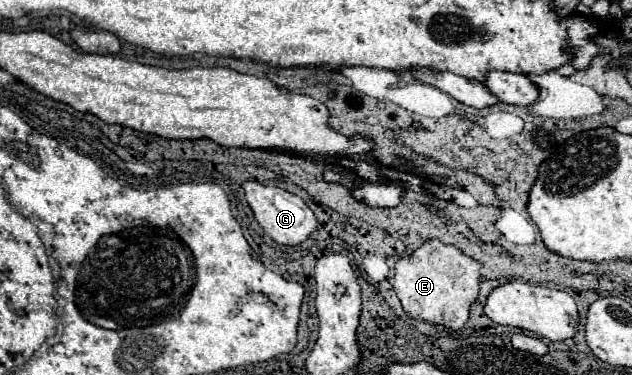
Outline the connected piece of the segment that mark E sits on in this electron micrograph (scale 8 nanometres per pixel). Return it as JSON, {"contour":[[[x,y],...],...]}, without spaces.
{"contour":[[[425,240],[413,254],[395,264],[393,290],[411,318],[459,330],[469,318],[469,306],[479,294],[479,262],[441,240]]]}

